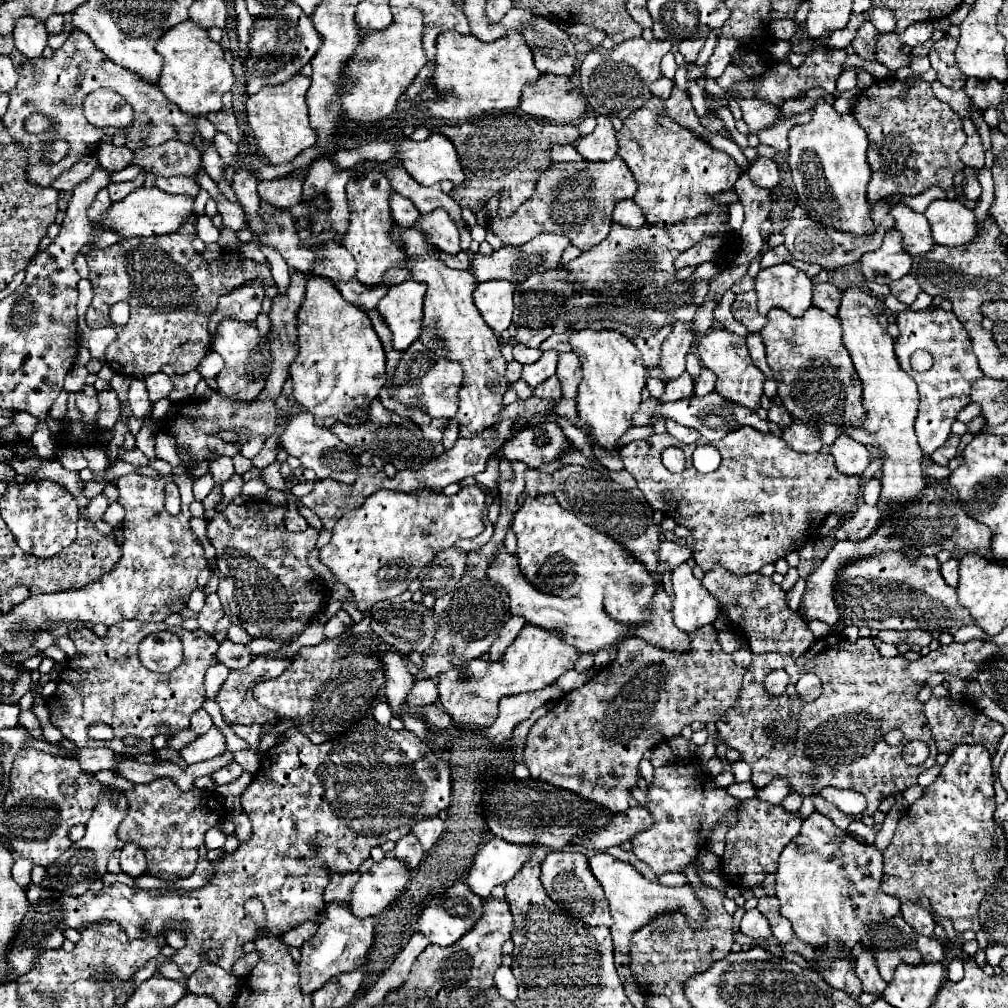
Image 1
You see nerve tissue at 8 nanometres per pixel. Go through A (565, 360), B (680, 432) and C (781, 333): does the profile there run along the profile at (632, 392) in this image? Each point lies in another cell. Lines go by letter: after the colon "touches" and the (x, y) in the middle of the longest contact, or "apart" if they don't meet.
A: touches (581, 371)
B: apart
C: apart

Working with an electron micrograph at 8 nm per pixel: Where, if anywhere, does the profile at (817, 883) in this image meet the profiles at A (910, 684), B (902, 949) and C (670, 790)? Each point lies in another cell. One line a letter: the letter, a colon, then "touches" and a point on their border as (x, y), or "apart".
A: touches (831, 820)
B: touches (874, 924)
C: apart

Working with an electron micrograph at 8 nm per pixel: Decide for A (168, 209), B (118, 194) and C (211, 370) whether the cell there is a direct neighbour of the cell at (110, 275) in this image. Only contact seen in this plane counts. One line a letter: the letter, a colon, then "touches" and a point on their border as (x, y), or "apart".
A: touches (159, 235)
B: apart
C: touches (202, 359)

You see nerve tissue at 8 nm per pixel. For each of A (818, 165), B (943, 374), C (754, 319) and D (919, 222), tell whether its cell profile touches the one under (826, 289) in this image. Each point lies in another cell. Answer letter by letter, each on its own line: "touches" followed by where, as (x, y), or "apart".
A: apart
B: apart
C: apart
D: apart

